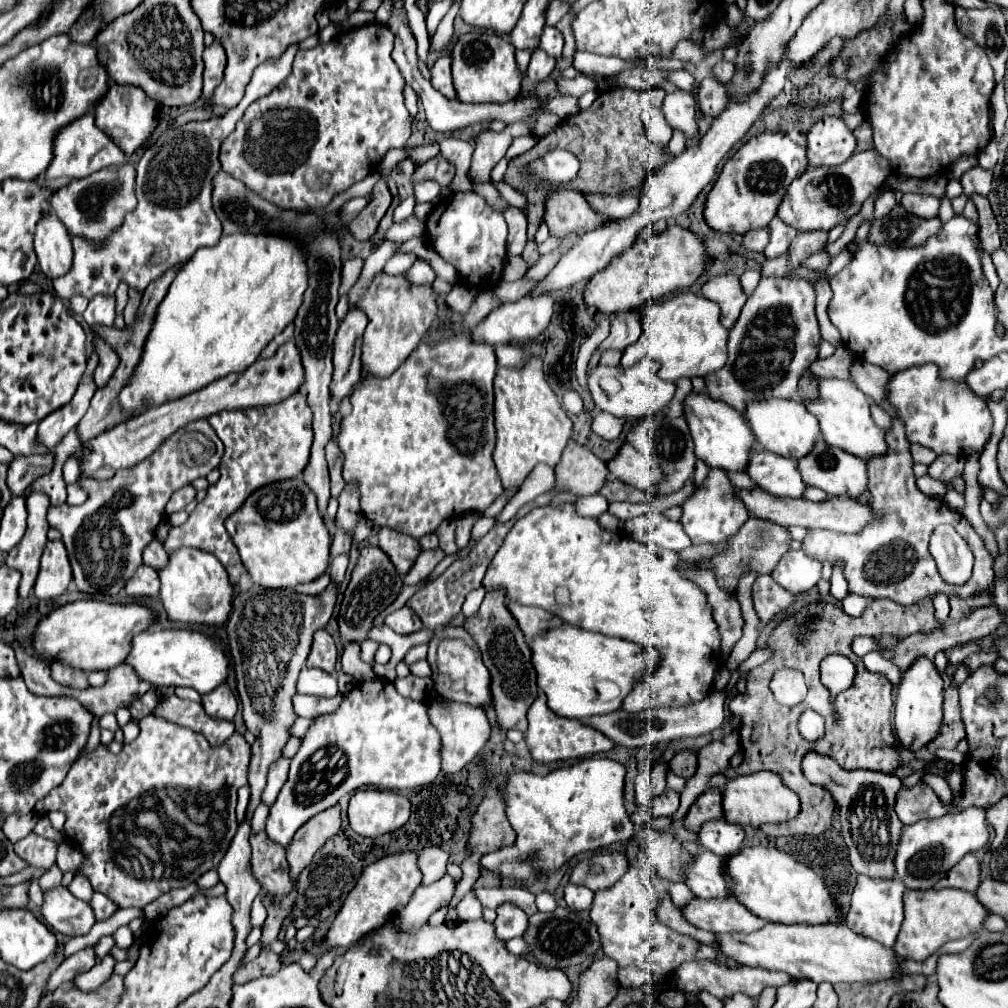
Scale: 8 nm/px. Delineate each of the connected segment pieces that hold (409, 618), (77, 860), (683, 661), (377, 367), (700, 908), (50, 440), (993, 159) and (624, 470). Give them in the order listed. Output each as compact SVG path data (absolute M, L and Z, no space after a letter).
M402 607L402 609L394 611L394 613L390 613L384 623L388 627L392 627L396 633L402 633L402 635L408 635L408 633L414 633L414 631L422 629L422 621L408 607Z
M62 841L56 863L62 871L76 871L84 863L84 853L80 853L78 845L74 845L70 841Z
M566 503L558 507L538 507L518 519L490 563L482 583L488 591L504 587L510 601L546 609L568 625L658 649L662 655L660 669L642 683L636 683L622 704L628 713L646 713L648 709L686 707L700 701L710 691L714 675L720 669L722 639L712 615L712 605L696 583L680 577L676 571L678 563L678 553L638 543L626 533L610 533L602 529L596 519L580 517L574 505Z
M384 271L374 275L356 307L368 315L362 345L362 365L368 373L378 377L392 375L394 369L418 347L432 321L438 319L436 291L432 285L408 285L406 275L386 275Z
M734 897L692 899L682 913L694 927L712 933L752 933L770 923L768 919L750 913Z
M84 379L76 391L76 397L72 397L72 401L68 405L64 405L64 409L56 409L56 413L50 413L48 417L44 417L44 421L38 423L40 441L44 441L44 445L48 445L50 451L52 451L52 447L56 447L62 441L62 437L72 427L78 425L80 417L84 417L94 391L96 391L94 381Z
M991 141L978 155L978 165L984 169L993 170L998 161L998 145Z
M624 443L620 447L620 451L616 453L616 457L612 457L610 461L606 461L610 477L620 479L632 487L638 489L650 489L652 485L656 485L662 477L660 467L652 461L646 459L646 455L638 453L632 445Z

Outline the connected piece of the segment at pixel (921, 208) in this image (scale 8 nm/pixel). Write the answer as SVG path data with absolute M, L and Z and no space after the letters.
M906 193L902 197L902 207L912 213L918 215L922 219L930 219L938 215L938 207L940 207L940 199L932 197L932 195L916 195L916 193Z

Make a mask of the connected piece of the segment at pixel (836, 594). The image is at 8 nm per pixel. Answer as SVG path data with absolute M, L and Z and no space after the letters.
M842 563L834 565L834 573L832 573L832 589L830 589L830 595L836 599L836 603L842 603L844 597L848 595L848 583L842 575Z

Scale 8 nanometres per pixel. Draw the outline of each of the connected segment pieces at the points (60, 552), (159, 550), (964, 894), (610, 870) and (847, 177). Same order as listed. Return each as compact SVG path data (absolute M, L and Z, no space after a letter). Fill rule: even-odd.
M48 541L42 559L40 559L40 575L34 585L34 593L38 599L54 599L62 595L72 581L72 569L68 563L66 547L62 541Z
M156 537L152 539L152 543L148 543L148 547L144 547L142 561L154 569L162 569L168 563L168 553L164 551L164 545Z
M960 889L906 891L904 909L906 909L906 919L896 939L894 951L902 957L910 957L912 961L926 961L948 941L964 939L968 935L978 935L984 927L984 919L990 915L988 909L984 909L984 905L980 905L980 901L972 893Z
M604 853L582 859L574 873L570 875L572 883L586 885L592 891L612 887L614 881L628 869L628 857L624 853ZM618 869L618 871L616 871ZM618 873L618 875L616 875Z
M874 149L856 153L850 161L838 167L810 167L804 175L792 181L786 197L778 207L778 217L798 231L830 231L838 223L854 217L862 203L878 189L892 173L892 167Z

